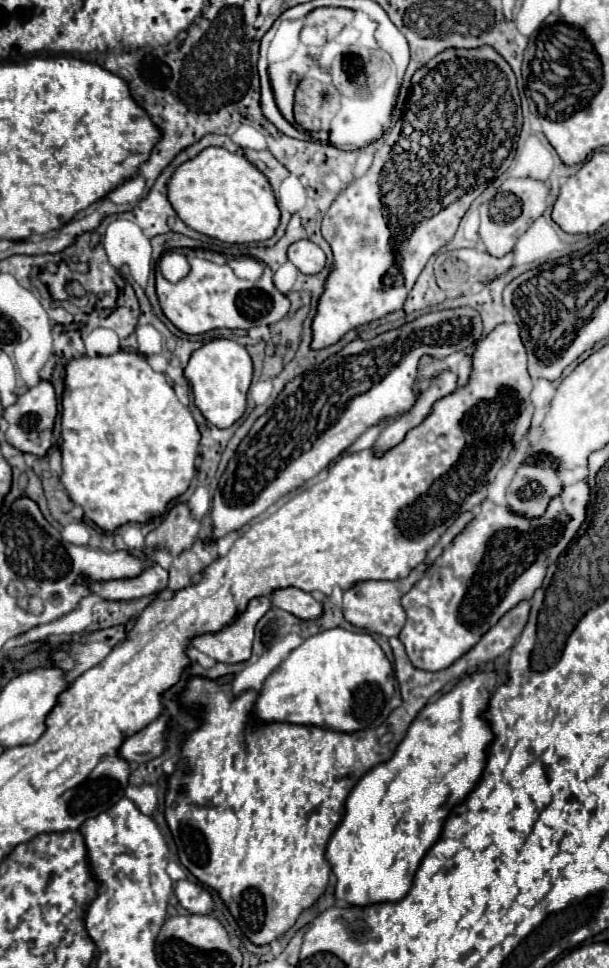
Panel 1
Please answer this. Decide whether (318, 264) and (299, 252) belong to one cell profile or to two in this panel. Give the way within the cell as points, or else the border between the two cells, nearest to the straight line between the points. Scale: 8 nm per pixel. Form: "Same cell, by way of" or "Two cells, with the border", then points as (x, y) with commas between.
Same cell, by way of (311, 256)

